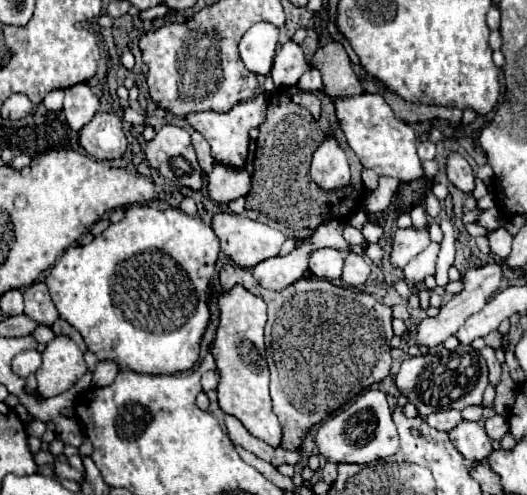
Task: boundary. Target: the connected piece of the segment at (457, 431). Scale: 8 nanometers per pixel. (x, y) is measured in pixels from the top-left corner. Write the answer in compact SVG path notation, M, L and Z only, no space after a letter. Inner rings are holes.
M462 420L448 434L450 434L450 440L456 446L456 450L462 456L466 456L468 460L484 462L490 456L490 452L492 452L492 444L490 444L484 428L478 422Z

